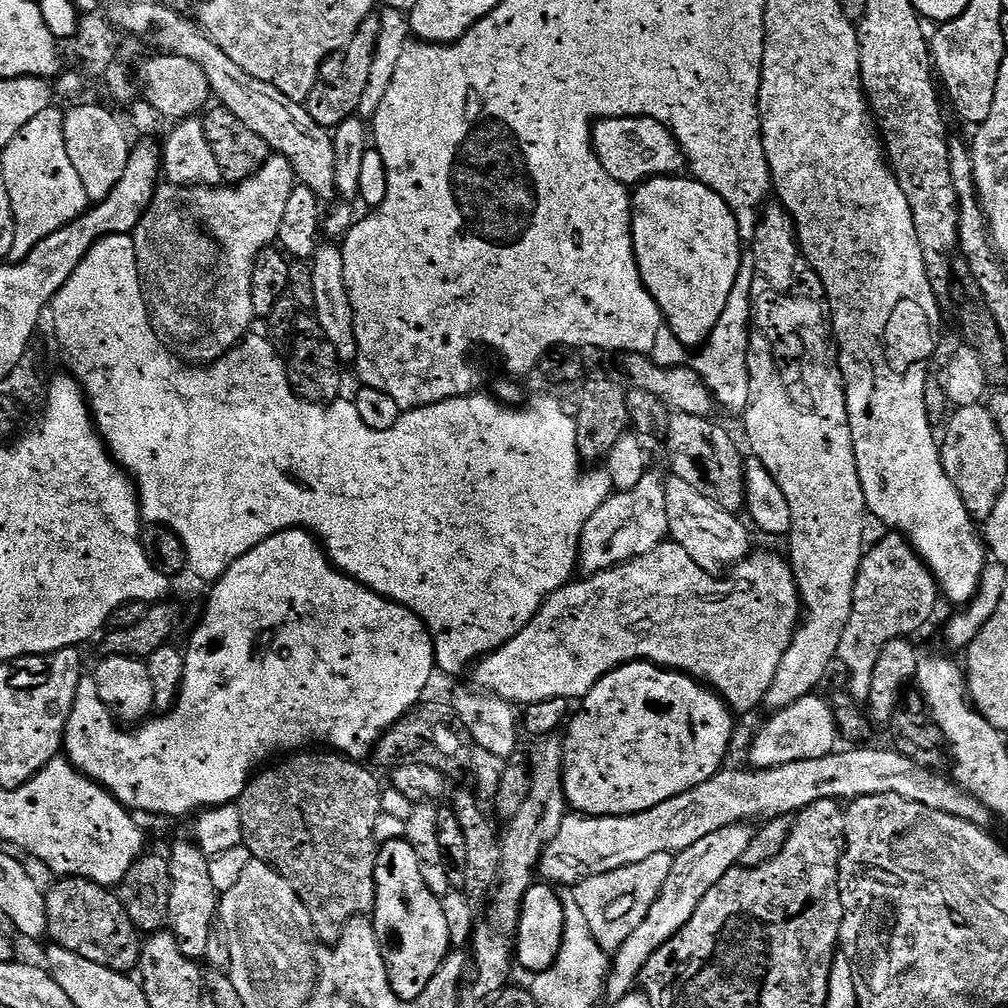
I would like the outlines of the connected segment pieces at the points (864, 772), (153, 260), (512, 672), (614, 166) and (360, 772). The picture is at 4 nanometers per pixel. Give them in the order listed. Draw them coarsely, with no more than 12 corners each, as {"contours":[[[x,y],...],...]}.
{"contours":[[[852,746],[725,767],[633,816],[568,814],[539,875],[575,886],[722,827],[890,792],[982,829],[967,787]],[[298,181],[157,187],[131,233],[152,327],[196,356],[254,321]],[[675,542],[544,597],[475,687],[576,702],[647,662],[752,712],[802,619],[755,552]],[[652,116],[597,120],[592,145],[625,186],[686,168]],[[285,755],[235,806],[243,844],[336,938],[376,906],[382,785]]]}

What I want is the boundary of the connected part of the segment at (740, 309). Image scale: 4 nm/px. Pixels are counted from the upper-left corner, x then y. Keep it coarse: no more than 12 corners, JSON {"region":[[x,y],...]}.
{"region":[[754,254],[694,367],[715,403],[749,404]]}

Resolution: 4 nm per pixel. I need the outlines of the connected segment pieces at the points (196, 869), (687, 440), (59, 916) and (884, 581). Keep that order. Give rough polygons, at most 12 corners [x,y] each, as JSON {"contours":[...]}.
{"contours":[[[173,846],[166,921],[187,957],[203,959],[219,905],[209,857]],[[669,415],[671,475],[728,512],[744,462],[715,419]],[[72,882],[50,902],[47,935],[131,973],[142,940],[119,895]],[[907,536],[860,557],[838,653],[867,701],[883,647],[941,603]]]}

